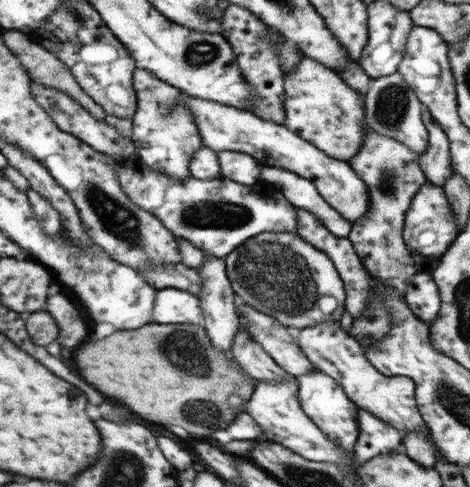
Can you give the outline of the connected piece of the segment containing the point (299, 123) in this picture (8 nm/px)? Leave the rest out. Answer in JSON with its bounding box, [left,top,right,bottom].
[283,54,366,161]

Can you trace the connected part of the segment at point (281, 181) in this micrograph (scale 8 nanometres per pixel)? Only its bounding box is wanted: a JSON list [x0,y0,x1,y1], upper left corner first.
[259,165,352,237]

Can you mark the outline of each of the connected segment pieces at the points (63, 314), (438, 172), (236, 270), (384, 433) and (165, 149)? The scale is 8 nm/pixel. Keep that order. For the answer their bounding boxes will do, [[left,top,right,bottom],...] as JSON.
[[49,294,87,348],[418,106,453,189],[223,232,346,332],[353,409,403,464],[130,68,202,178]]

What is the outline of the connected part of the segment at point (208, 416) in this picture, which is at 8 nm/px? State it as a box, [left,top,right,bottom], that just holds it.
[73,322,254,432]

